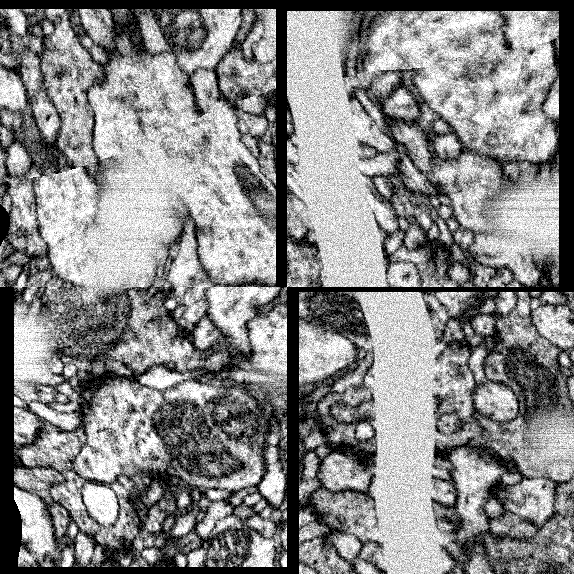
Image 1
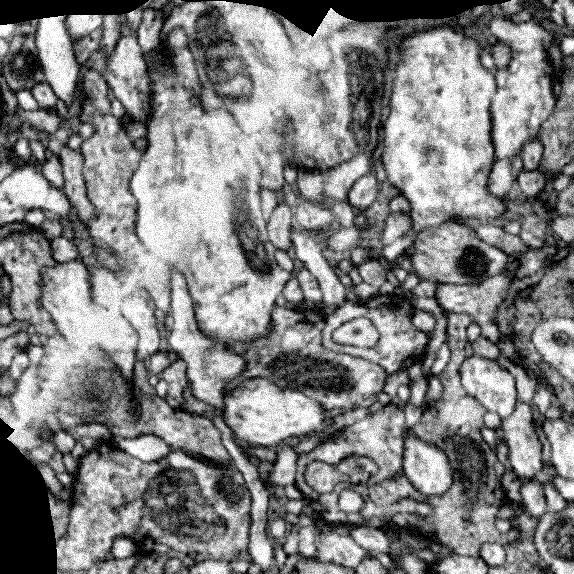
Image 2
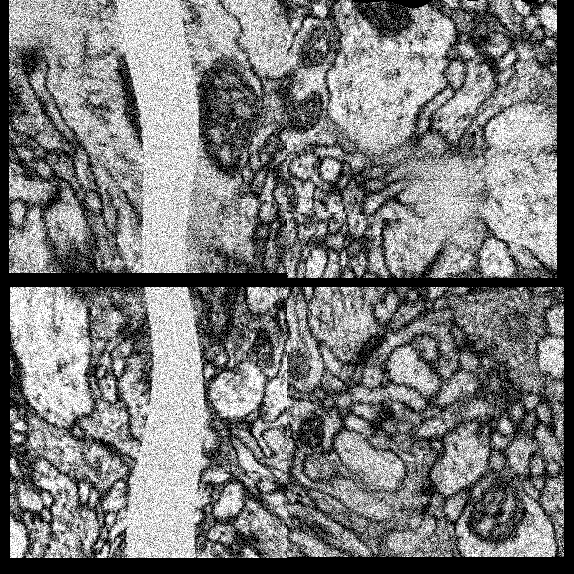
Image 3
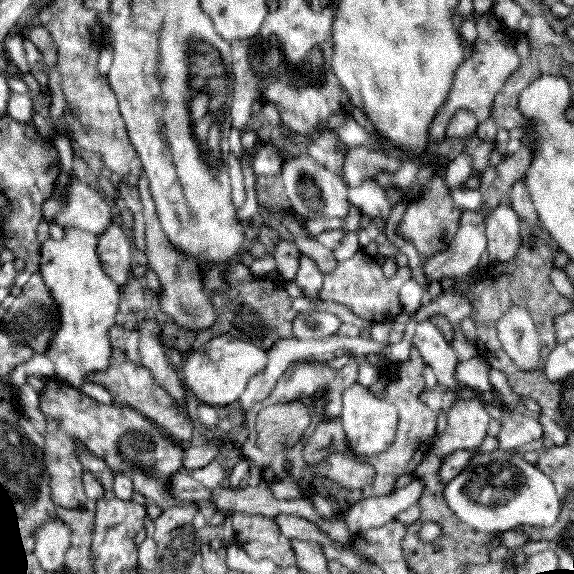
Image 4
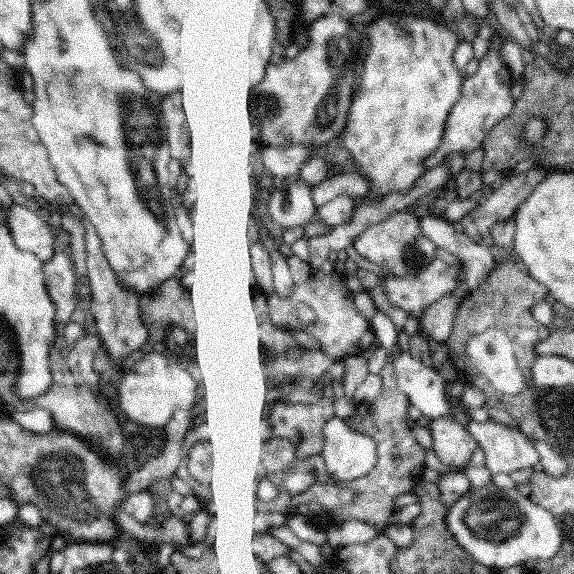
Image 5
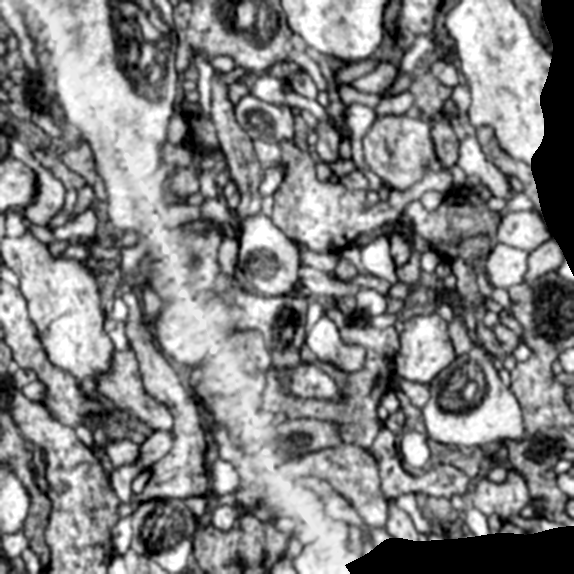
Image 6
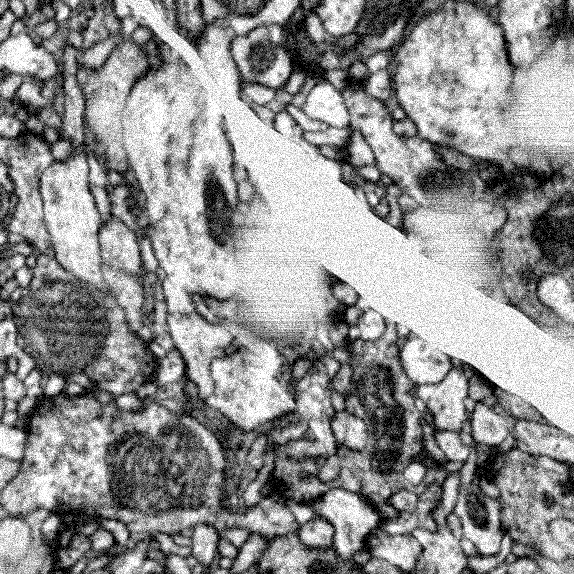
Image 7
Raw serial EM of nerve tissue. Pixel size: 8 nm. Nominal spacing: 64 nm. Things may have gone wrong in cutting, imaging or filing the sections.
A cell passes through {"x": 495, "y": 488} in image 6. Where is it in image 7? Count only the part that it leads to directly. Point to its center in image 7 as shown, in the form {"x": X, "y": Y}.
{"x": 521, "y": 572}

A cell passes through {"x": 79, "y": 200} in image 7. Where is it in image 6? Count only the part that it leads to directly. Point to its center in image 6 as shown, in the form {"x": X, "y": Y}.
{"x": 63, "y": 298}

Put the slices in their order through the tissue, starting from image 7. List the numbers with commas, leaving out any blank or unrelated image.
7, 1, 2, 5, 4, 3, 6

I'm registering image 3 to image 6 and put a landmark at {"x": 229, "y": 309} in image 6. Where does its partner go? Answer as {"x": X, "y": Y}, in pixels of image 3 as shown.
{"x": 282, "y": 400}

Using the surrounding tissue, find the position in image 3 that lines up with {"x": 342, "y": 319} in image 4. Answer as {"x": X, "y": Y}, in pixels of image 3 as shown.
{"x": 319, "y": 361}

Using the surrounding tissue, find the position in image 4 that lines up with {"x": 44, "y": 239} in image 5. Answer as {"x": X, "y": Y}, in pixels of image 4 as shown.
{"x": 106, "y": 219}

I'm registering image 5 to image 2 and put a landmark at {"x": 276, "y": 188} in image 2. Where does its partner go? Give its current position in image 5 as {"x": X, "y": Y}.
{"x": 181, "y": 159}

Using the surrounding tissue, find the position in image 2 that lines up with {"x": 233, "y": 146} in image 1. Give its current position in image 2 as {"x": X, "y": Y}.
{"x": 243, "y": 206}

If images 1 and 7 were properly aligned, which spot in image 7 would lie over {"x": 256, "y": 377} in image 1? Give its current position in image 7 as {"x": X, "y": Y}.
{"x": 214, "y": 414}

